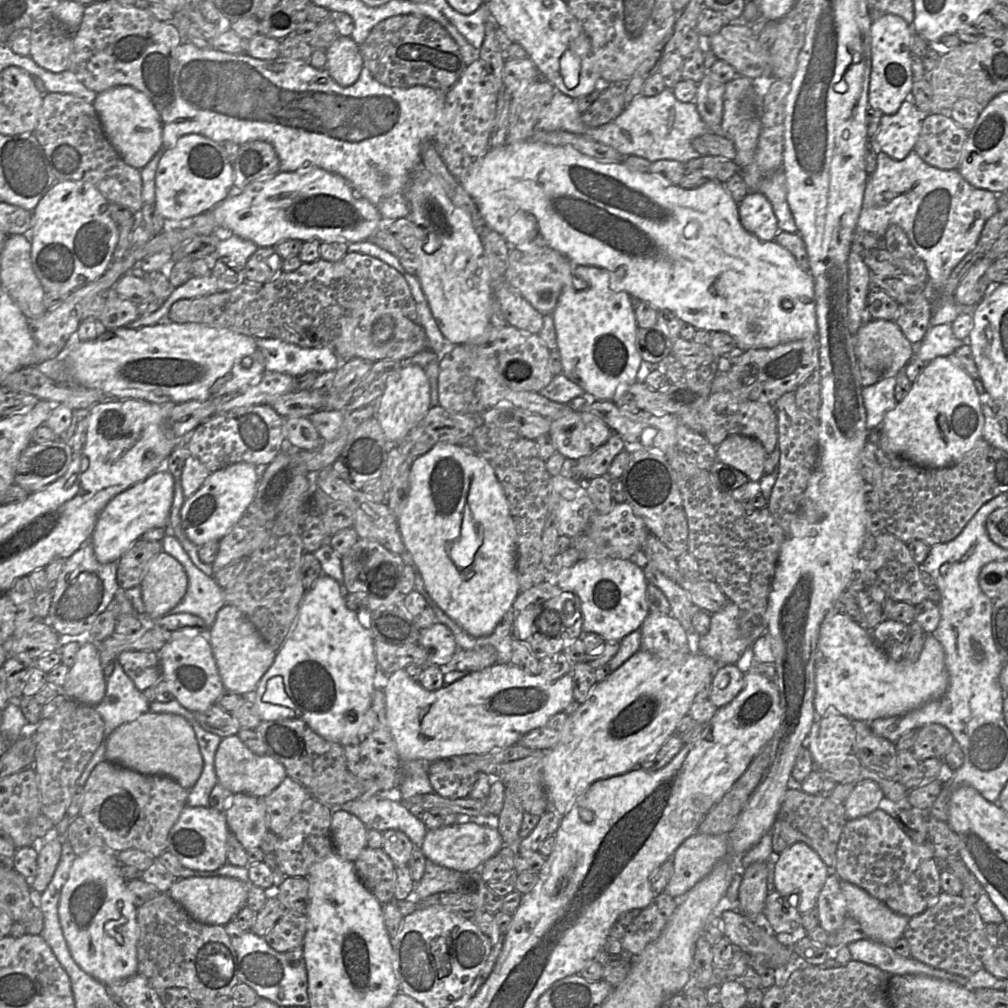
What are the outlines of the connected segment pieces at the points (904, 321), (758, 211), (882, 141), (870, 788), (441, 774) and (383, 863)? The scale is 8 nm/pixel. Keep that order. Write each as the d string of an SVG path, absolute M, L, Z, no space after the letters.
M922 292L914 300L899 304L895 323L913 345L918 345L930 327L931 301Z
M749 192L738 205L743 227L763 241L775 241L778 221L768 198L761 192Z
M903 101L893 115L883 114L873 142L879 151L901 161L914 150L921 132L923 114L915 104Z
M870 779L855 785L844 802L847 820L865 816L878 809L884 794L879 785Z
M439 759L428 764L428 779L433 792L450 799L468 797L478 773L481 771L450 763L449 759Z
M366 846L354 866L359 880L381 904L394 900L396 867L383 848Z

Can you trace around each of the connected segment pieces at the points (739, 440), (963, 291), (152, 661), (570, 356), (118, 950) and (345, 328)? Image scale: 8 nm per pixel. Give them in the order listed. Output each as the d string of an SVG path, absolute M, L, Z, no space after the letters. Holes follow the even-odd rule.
M732 435L716 447L717 460L742 473L750 481L758 483L764 474L767 453L755 438L744 435Z
M983 257L969 268L953 293L957 303L975 306L984 297L986 288L990 284L987 271L992 262Z
M124 651L116 661L141 692L162 678L160 655L154 651Z
M575 265L573 275L584 280L587 287L577 290L574 285L566 285L551 315L556 331L557 351L561 355L563 375L595 400L612 401L618 388L627 388L638 381L637 374L643 362L636 345L638 326L632 297L625 291L614 291L611 288L610 275L601 268Z
M103 846L77 856L60 893L61 926L71 955L86 973L103 983L120 981L138 972L137 907L120 875L116 853Z
M348 252L337 262L319 258L311 263L302 263L296 270L282 271L269 282L245 281L231 291L178 300L170 308L169 320L178 324L198 323L226 328L255 339L281 339L303 348L328 348L341 362L347 362L353 358L363 358L372 362L378 360L409 362L414 355L428 350L426 333L404 277L385 262L356 252ZM383 316L393 318L393 334L387 342L377 344L373 340L372 329L376 321Z

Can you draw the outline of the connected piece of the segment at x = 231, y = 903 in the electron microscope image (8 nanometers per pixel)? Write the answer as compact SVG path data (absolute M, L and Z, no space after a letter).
M227 876L177 878L172 883L168 894L179 903L196 921L204 924L225 926L247 905L248 890L251 882Z

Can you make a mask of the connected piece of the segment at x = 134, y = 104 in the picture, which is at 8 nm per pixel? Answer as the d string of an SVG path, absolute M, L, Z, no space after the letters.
M116 86L98 93L93 106L106 137L125 163L139 170L146 166L162 146L160 111L152 101L131 86Z

